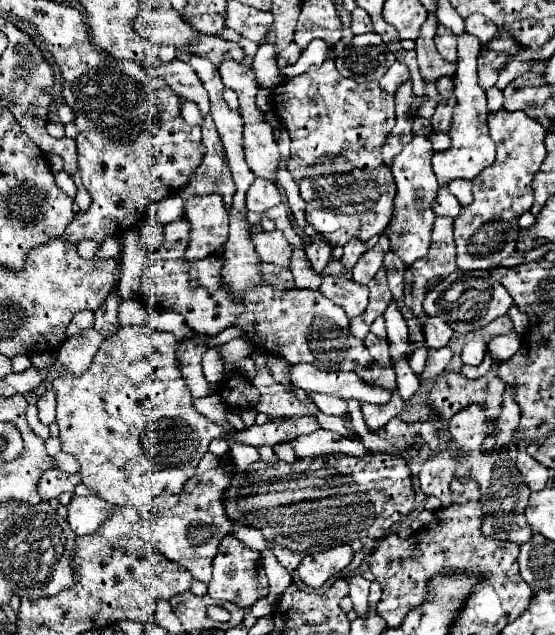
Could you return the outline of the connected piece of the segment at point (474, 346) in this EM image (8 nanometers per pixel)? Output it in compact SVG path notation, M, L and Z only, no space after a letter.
M478 337L478 339L470 341L468 347L464 347L464 351L462 351L462 363L466 363L466 365L480 365L482 359L484 359L486 343L488 343L488 339L484 339L484 337Z

